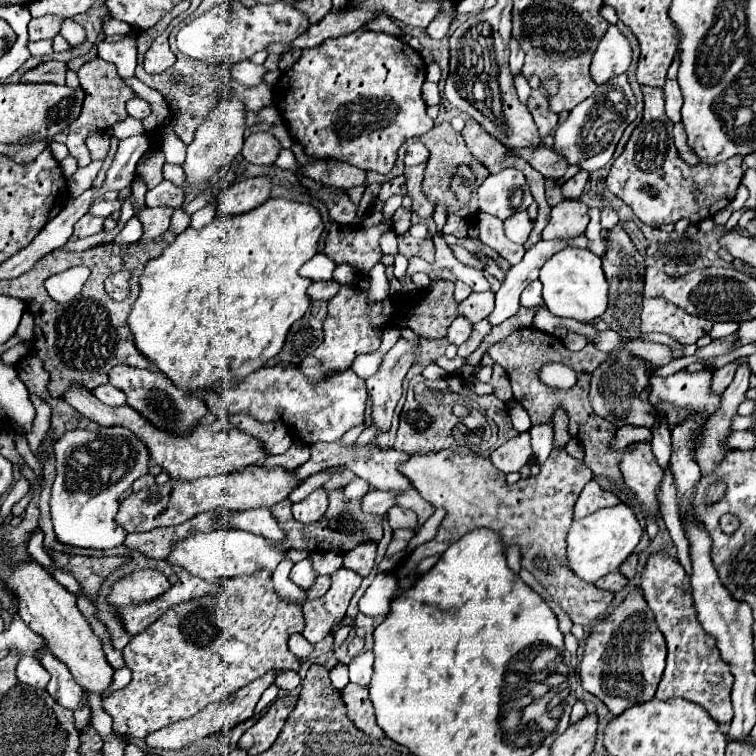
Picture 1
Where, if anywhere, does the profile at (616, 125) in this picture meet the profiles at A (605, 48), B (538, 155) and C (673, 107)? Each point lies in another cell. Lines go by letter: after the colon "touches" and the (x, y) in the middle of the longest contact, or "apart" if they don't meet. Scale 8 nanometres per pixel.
A: touches (610, 79)
B: touches (560, 155)
C: apart

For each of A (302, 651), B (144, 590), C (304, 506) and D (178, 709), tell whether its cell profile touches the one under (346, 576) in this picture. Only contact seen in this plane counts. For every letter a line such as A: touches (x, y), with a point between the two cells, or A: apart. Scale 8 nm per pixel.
A: touches (306, 639)
B: apart
C: apart
D: touches (303, 619)

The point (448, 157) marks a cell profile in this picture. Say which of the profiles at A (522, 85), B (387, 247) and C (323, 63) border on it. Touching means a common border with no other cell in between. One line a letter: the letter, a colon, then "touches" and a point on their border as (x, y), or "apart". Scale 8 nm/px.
A: apart
B: apart
C: touches (422, 134)

